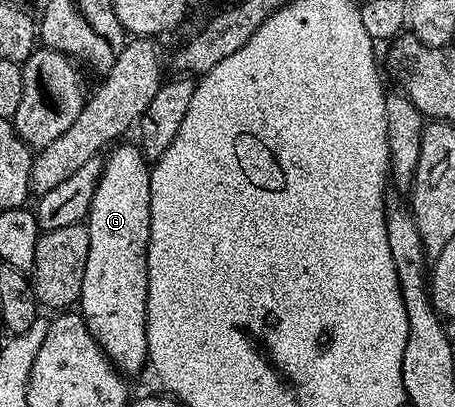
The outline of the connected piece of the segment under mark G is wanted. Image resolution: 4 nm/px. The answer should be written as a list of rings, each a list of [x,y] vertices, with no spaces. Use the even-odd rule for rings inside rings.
[[[116,145],[106,155],[103,174],[85,219],[89,232],[89,260],[85,260],[85,280],[77,306],[89,332],[115,369],[124,376],[132,376],[148,365],[147,249],[151,243],[151,166],[138,145],[123,145]]]

